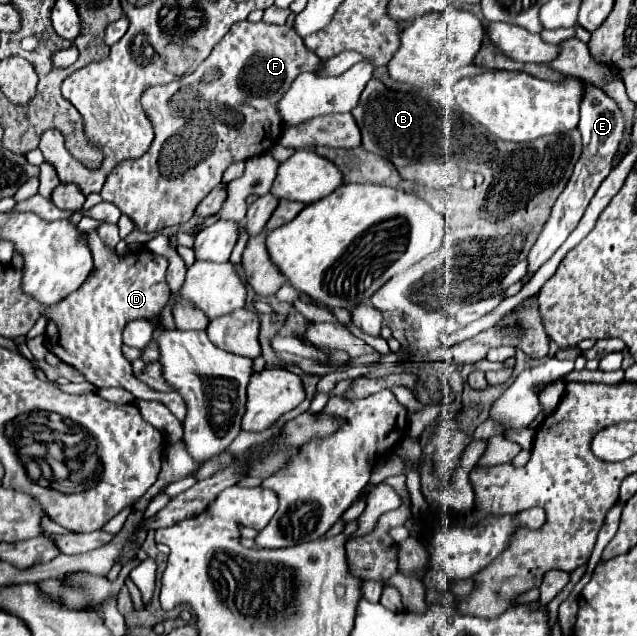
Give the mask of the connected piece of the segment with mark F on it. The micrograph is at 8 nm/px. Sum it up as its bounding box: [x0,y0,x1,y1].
[100,20,322,232]

